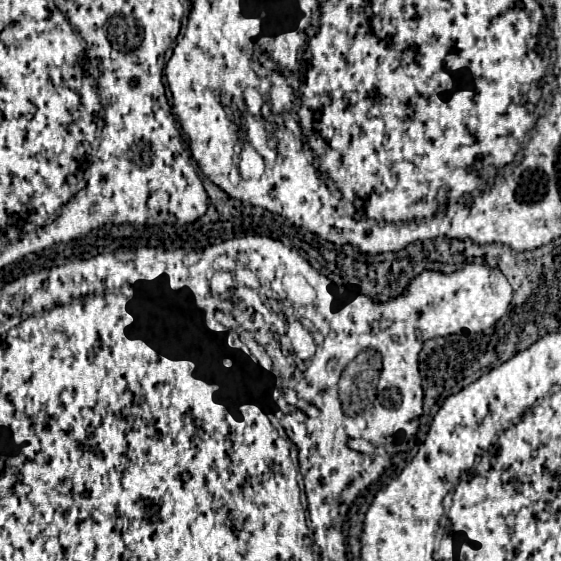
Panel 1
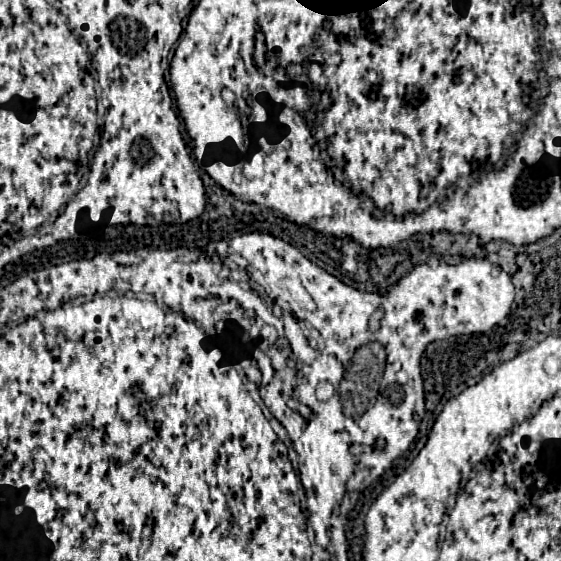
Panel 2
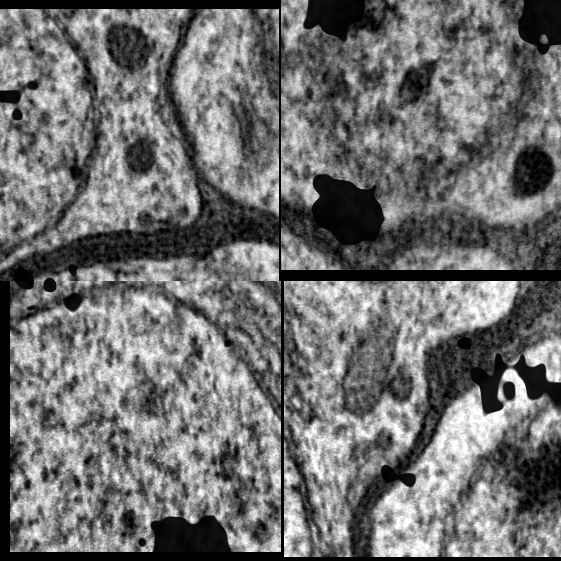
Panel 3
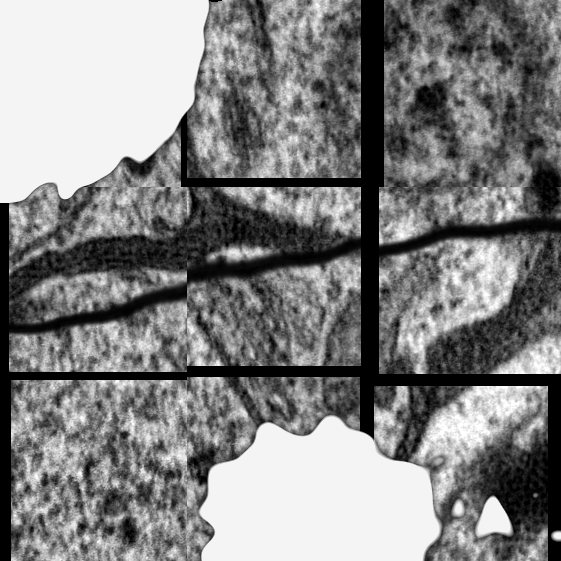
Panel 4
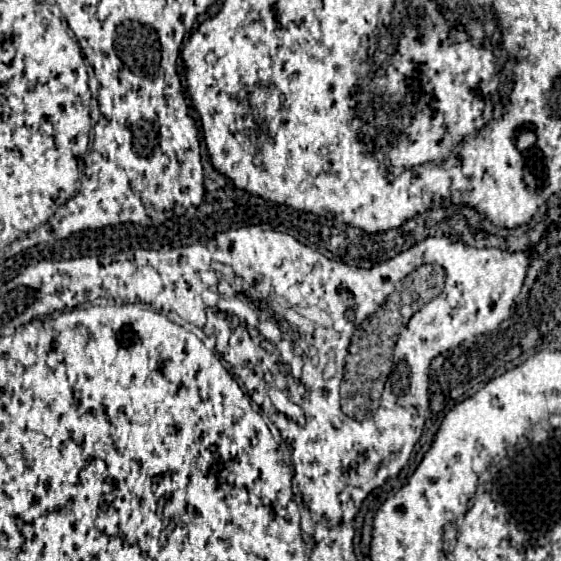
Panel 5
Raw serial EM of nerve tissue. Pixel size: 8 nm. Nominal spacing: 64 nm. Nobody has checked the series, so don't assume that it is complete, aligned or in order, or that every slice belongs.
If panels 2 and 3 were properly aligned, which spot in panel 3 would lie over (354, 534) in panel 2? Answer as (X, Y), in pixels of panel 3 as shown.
(357, 530)

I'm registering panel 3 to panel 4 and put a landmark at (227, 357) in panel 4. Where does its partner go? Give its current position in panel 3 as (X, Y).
(252, 372)

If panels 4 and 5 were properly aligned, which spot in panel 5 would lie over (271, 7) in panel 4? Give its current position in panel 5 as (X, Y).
(283, 12)

